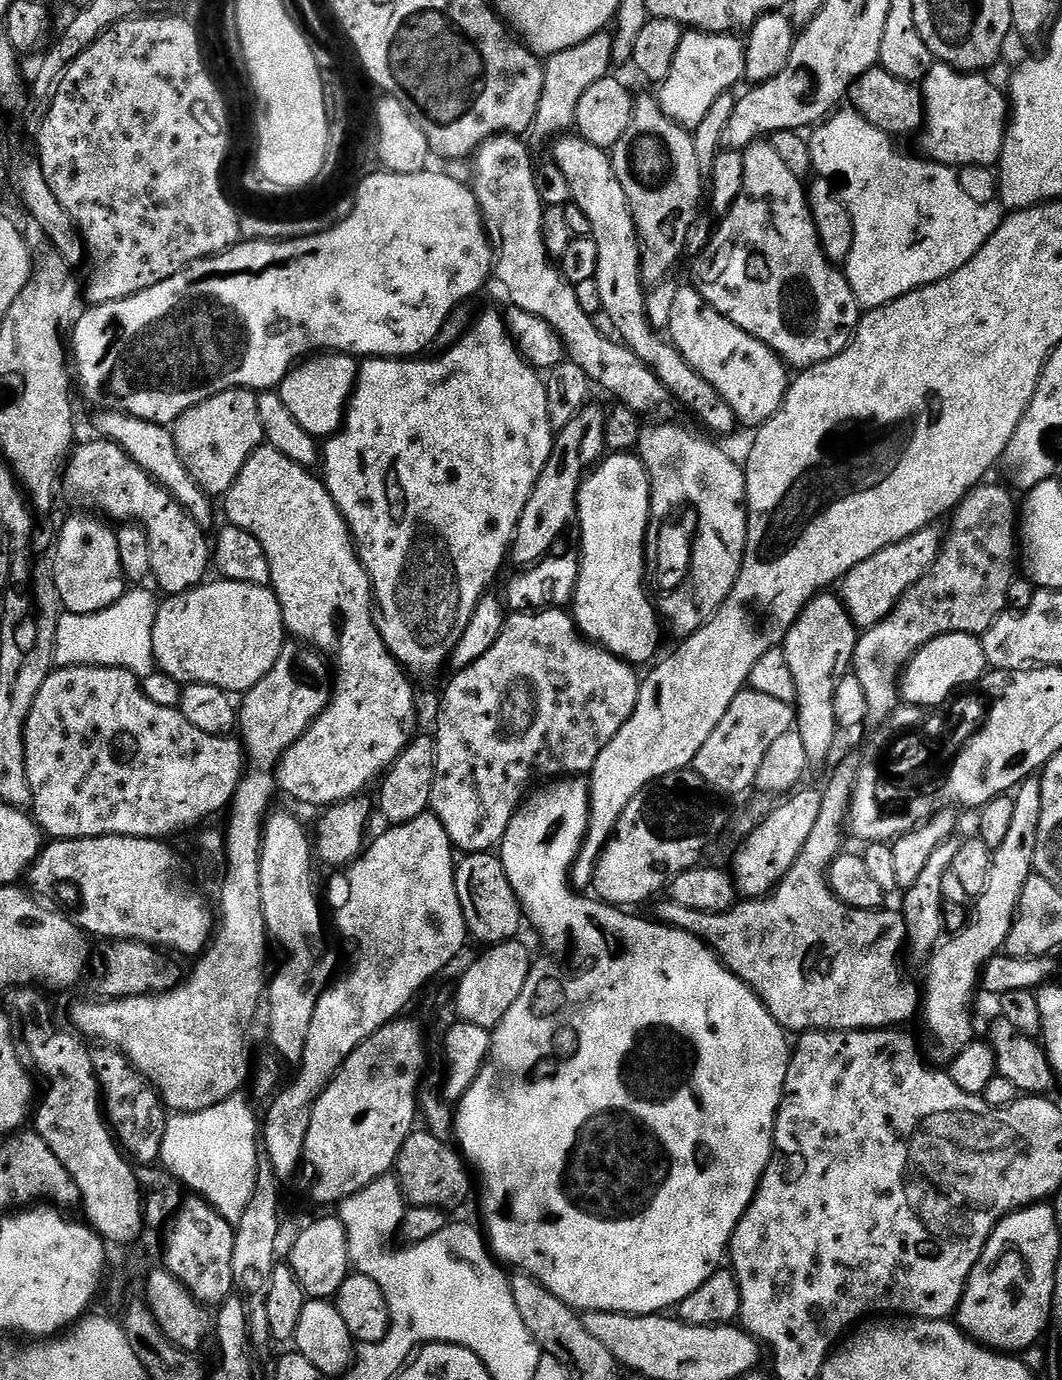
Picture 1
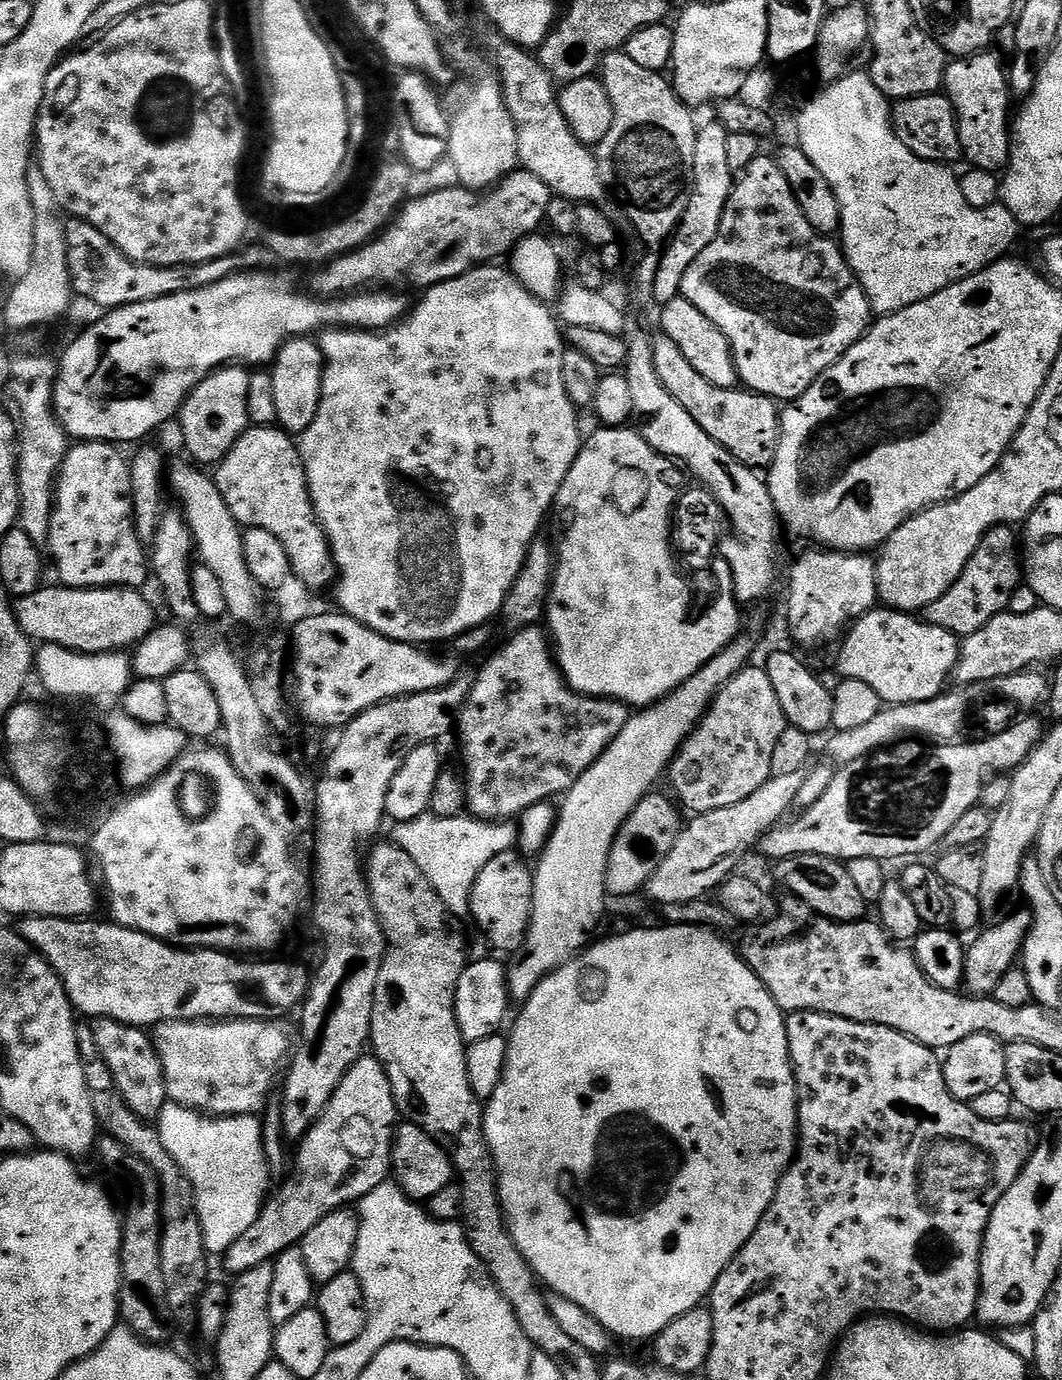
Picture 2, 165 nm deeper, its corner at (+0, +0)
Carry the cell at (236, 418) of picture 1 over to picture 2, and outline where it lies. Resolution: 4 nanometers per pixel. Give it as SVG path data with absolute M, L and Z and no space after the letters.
M225 366L211 372L194 391L187 396L180 407L178 421L184 435L184 448L197 465L215 466L221 464L230 454L234 442L248 431L250 421L246 410L246 398L250 394L250 372L244 366Z

